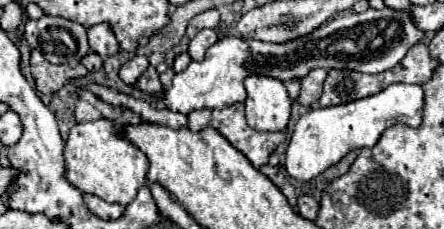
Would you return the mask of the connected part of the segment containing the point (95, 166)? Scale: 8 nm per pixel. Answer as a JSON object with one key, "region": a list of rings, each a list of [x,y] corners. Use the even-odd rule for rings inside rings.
{"region":[[[111,119],[77,123],[65,143],[65,159],[67,179],[71,179],[71,183],[75,183],[75,187],[83,193],[93,193],[109,203],[119,203],[123,207],[129,205],[139,187],[147,183],[149,161],[145,153],[129,143],[123,135],[123,125],[117,125]]]}

